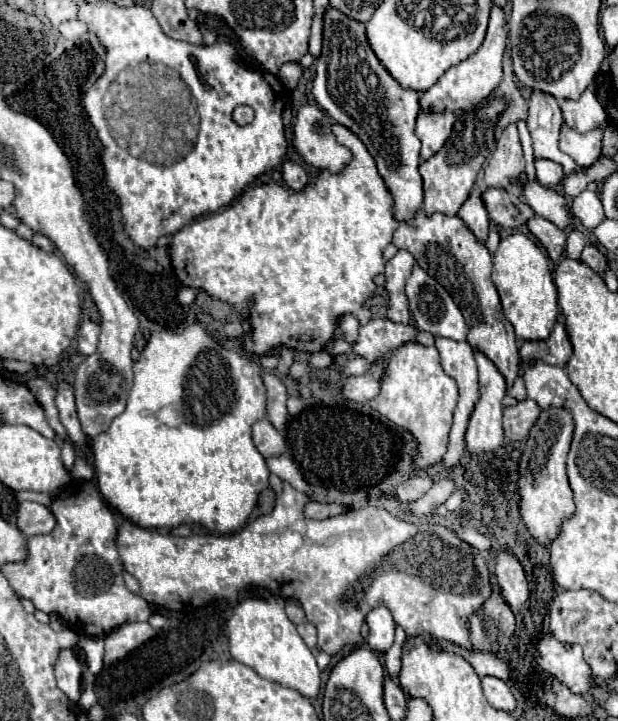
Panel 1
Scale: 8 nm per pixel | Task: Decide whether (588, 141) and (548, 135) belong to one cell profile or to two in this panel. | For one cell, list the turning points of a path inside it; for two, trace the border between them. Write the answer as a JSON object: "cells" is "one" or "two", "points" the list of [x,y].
{"cells":"two","points":[[565,121],[562,124],[562,127],[560,128],[558,144],[562,152],[568,154],[568,156],[571,156],[577,162],[579,170]]}

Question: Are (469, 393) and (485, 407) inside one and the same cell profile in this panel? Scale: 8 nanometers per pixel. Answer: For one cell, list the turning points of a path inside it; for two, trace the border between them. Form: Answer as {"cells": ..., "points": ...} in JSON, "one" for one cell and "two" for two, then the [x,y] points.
{"cells":"two","points":[[466,450],[465,433],[467,423],[470,421],[471,411],[474,409],[475,403],[478,402],[479,398],[479,374],[473,349]]}

